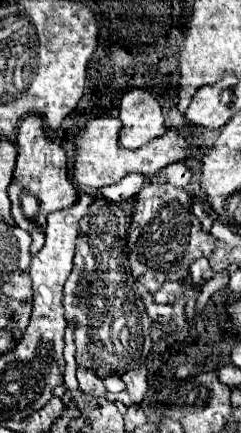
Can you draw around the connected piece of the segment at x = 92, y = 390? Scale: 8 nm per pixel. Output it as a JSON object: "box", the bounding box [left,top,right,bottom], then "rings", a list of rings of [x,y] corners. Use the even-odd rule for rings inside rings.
{"box":[77,366,107,396],"rings":[[[77,366],[77,380],[79,380],[79,388],[87,394],[93,394],[93,396],[103,396],[107,390],[101,382],[101,378],[95,374],[95,370],[91,368],[83,368],[83,366]]]}

